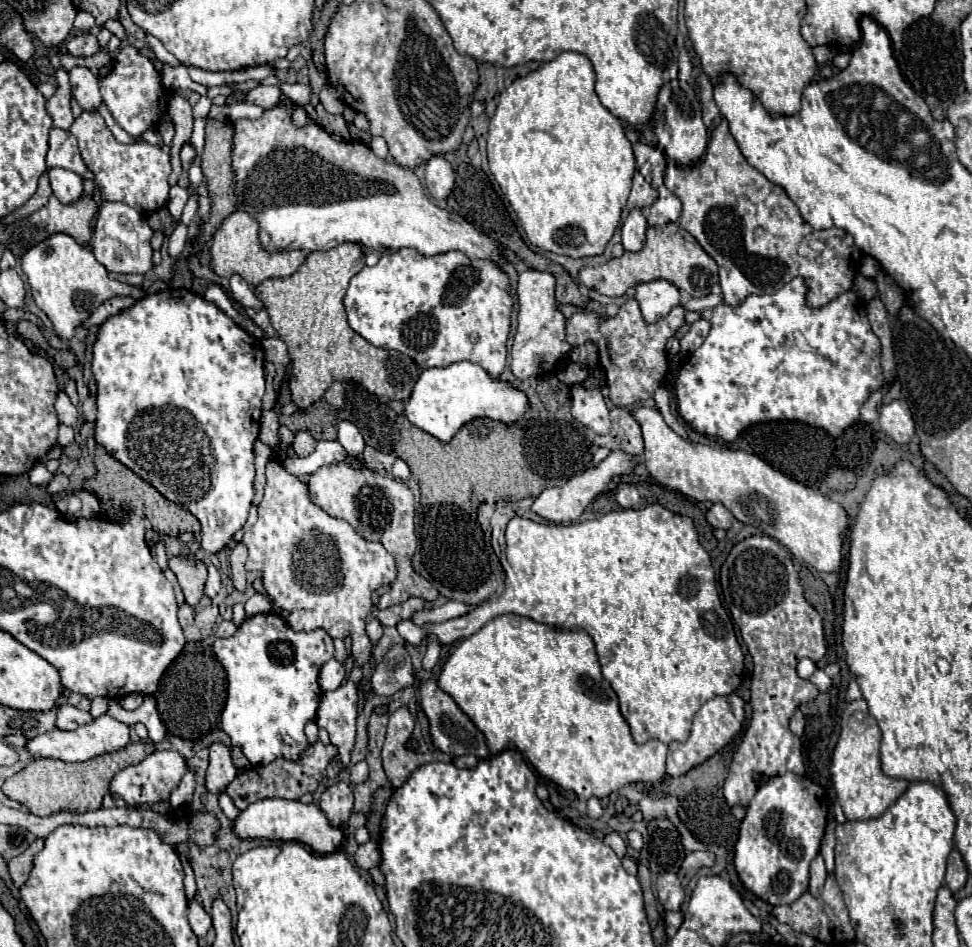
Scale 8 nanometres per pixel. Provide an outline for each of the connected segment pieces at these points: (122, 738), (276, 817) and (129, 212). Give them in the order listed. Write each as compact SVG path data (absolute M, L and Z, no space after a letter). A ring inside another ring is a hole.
M104 714L104 716L96 718L92 724L80 726L74 732L66 732L66 730L58 730L58 728L54 728L52 732L44 732L36 738L30 738L24 748L34 758L56 758L56 760L62 760L62 762L84 762L84 760L90 760L98 754L114 752L114 750L124 748L130 742L128 732L130 732L130 728L126 724L122 724L122 722L114 720L112 716Z
M258 800L252 802L246 810L240 810L240 814L230 822L232 832L242 838L266 838L266 840L292 840L292 842L304 842L318 854L330 854L340 848L342 844L342 830L334 830L330 822L326 822L326 816L322 810L318 810L316 804L302 804L302 802L292 802L292 800Z
M102 202L92 248L100 264L106 266L108 272L120 274L146 274L152 268L152 248L150 248L152 228L146 218L142 218L134 208L124 206L120 202Z

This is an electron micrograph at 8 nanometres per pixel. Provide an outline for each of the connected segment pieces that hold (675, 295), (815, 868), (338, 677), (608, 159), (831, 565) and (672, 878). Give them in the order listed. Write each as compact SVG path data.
M654 280L636 286L636 300L640 304L642 318L646 322L656 322L680 302L680 292L666 280Z
M818 854L812 864L810 864L810 892L814 896L818 896L822 892L822 886L824 886L824 880L826 880L828 872L824 868L824 858Z
M328 660L324 666L322 666L322 670L320 670L320 688L324 690L324 692L328 692L328 690L336 690L340 684L342 684L342 680L346 678L346 672L344 672L344 666L338 662L338 660Z
M562 52L558 58L546 62L542 68L526 74L524 78L514 80L498 98L498 108L496 114L490 120L490 130L488 130L488 162L490 162L490 172L496 176L504 196L510 200L514 212L518 214L518 220L528 236L528 240L548 252L554 254L566 254L570 258L584 258L584 256L598 256L604 252L608 240L612 238L618 222L620 222L620 214L622 208L626 206L628 194L630 194L630 186L632 186L632 176L636 170L636 162L634 162L634 154L632 154L632 144L624 134L622 122L600 104L600 98L594 92L594 82L596 82L596 72L594 66L590 62L588 56L578 54L578 52Z
M640 406L632 408L630 414L642 428L644 464L660 484L698 502L722 502L740 522L750 524L778 540L798 560L804 560L818 572L836 572L840 568L848 514L838 502L784 476L758 456L744 450L720 450L716 446L686 442L668 428L656 408Z
M674 872L658 874L656 890L658 890L658 900L664 910L680 910L680 906L684 902L684 890Z

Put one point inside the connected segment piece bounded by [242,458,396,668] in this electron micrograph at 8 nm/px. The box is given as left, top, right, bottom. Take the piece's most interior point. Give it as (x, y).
(319, 569)

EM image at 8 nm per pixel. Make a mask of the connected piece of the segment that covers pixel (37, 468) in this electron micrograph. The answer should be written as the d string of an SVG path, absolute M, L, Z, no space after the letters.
M36 462L34 468L30 470L30 482L32 484L48 484L54 474L48 472L48 468L42 462Z

